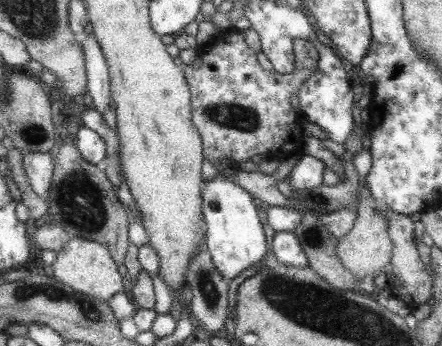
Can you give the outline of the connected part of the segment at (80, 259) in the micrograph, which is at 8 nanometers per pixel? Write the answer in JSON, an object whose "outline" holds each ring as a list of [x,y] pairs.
{"outline":[[[72,237],[67,245],[56,253],[56,260],[48,267],[48,273],[73,288],[75,292],[108,301],[125,286],[121,274],[117,272],[117,264],[111,260],[109,252],[107,246],[96,241],[84,240],[84,237]]]}

